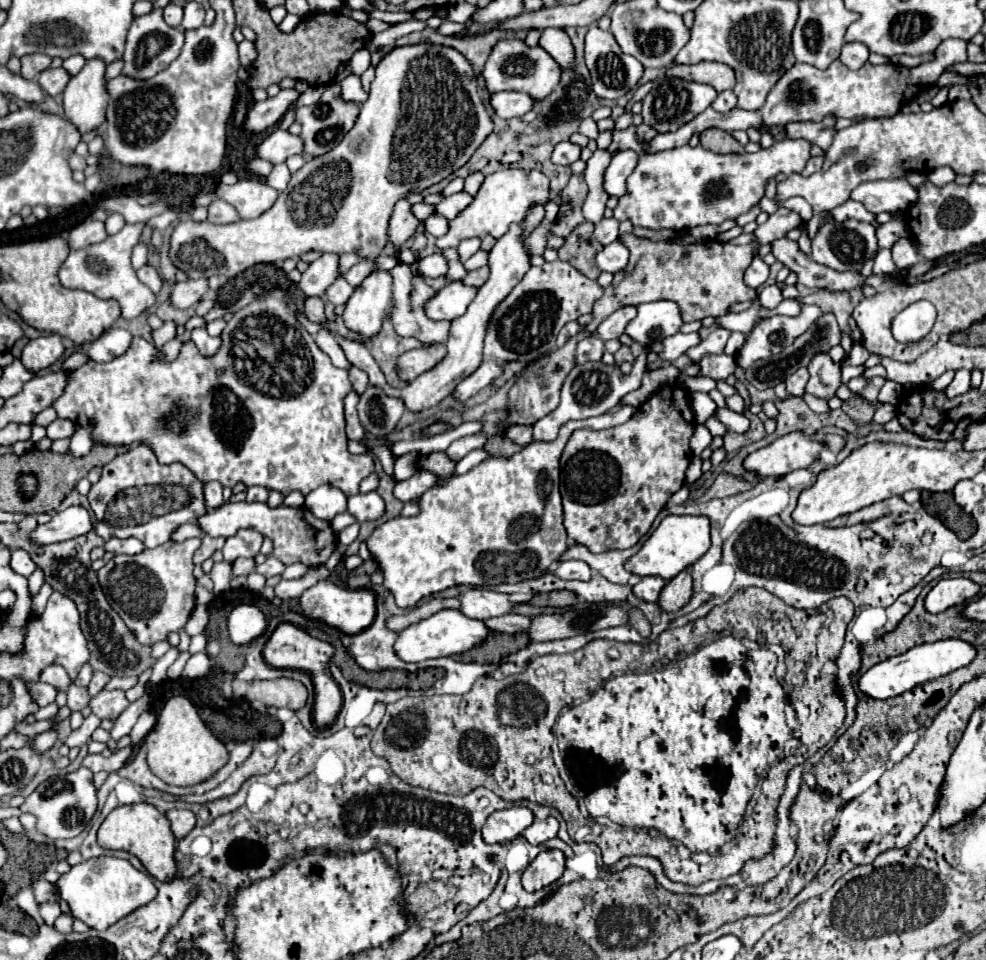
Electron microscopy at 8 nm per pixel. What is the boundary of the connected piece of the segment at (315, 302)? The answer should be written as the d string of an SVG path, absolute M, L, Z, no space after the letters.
M306 298L304 314L306 314L306 318L308 318L310 322L318 322L318 324L322 324L322 328L328 330L326 314L324 314L324 300L322 300L322 298Z

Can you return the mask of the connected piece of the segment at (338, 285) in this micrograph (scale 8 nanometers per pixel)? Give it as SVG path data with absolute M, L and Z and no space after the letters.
M338 276L338 278L328 286L324 298L330 300L334 306L338 306L338 304L346 304L348 298L352 296L352 292L354 292L354 288L352 288L342 276Z

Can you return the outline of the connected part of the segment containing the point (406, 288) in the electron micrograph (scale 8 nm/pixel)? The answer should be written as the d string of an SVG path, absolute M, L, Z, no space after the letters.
M402 262L396 268L392 268L390 274L394 278L394 310L392 310L392 322L394 322L396 332L400 336L414 336L414 338L418 338L424 344L436 344L436 342L444 344L448 340L448 336L450 336L450 322L434 322L422 310L424 300L434 294L434 288L426 286L420 276L412 276L410 274L410 266L406 266Z

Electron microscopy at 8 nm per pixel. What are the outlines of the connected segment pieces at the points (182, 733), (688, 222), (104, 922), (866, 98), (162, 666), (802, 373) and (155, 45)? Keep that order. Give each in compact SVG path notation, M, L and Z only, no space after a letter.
M172 696L158 714L156 726L146 736L144 744L148 746L148 766L150 770L172 786L194 786L204 780L210 780L226 762L226 746L210 732L202 722L192 702L184 696Z
M606 118L598 122L598 130L612 132L610 152L634 150L638 154L638 164L626 180L626 194L618 198L614 218L618 222L630 220L634 226L642 228L666 228L674 232L704 224L722 224L730 218L736 220L764 198L766 184L776 174L784 172L788 176L802 172L812 148L808 140L780 140L754 154L716 154L702 146L692 148L690 144L664 152L650 152L650 142L638 140L634 124L618 130L614 120Z
M98 856L84 860L70 868L70 872L62 874L56 882L62 894L62 900L68 902L72 916L82 920L86 926L94 930L106 930L118 920L130 916L140 906L148 904L156 896L156 886L152 878L140 870L136 870L128 860L112 858L112 856Z
M948 38L936 48L934 60L922 62L918 66L894 66L894 64L874 66L866 62L860 70L850 70L840 60L834 60L826 70L820 70L816 66L796 62L770 90L764 106L760 108L760 114L768 126L782 126L788 122L808 122L808 120L820 122L832 114L848 120L894 116L896 112L900 112L900 108L906 102L916 98L922 88L932 86L948 66L966 60L968 60L966 42Z
M176 648L168 650L168 652L154 664L150 682L152 682L152 684L160 684L160 682L164 682L164 680L166 680L166 670L168 670L168 666L170 666L176 658L178 658L178 650L176 650Z
M800 368L792 376L788 376L784 382L786 382L786 392L790 396L804 396L804 386L808 382L808 370Z
M154 10L146 16L140 16L132 22L128 36L126 36L126 50L124 50L124 74L136 76L140 80L152 78L156 72L168 68L172 60L178 58L184 46L184 32L180 28L172 28L162 20L162 10Z

